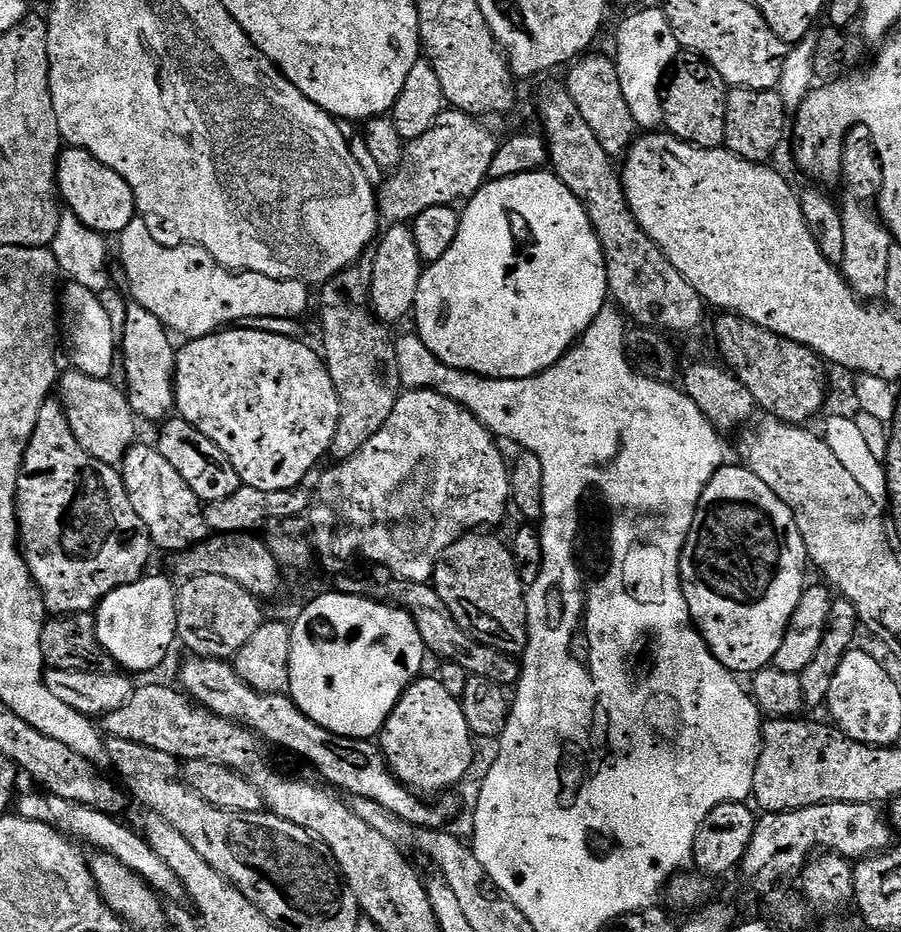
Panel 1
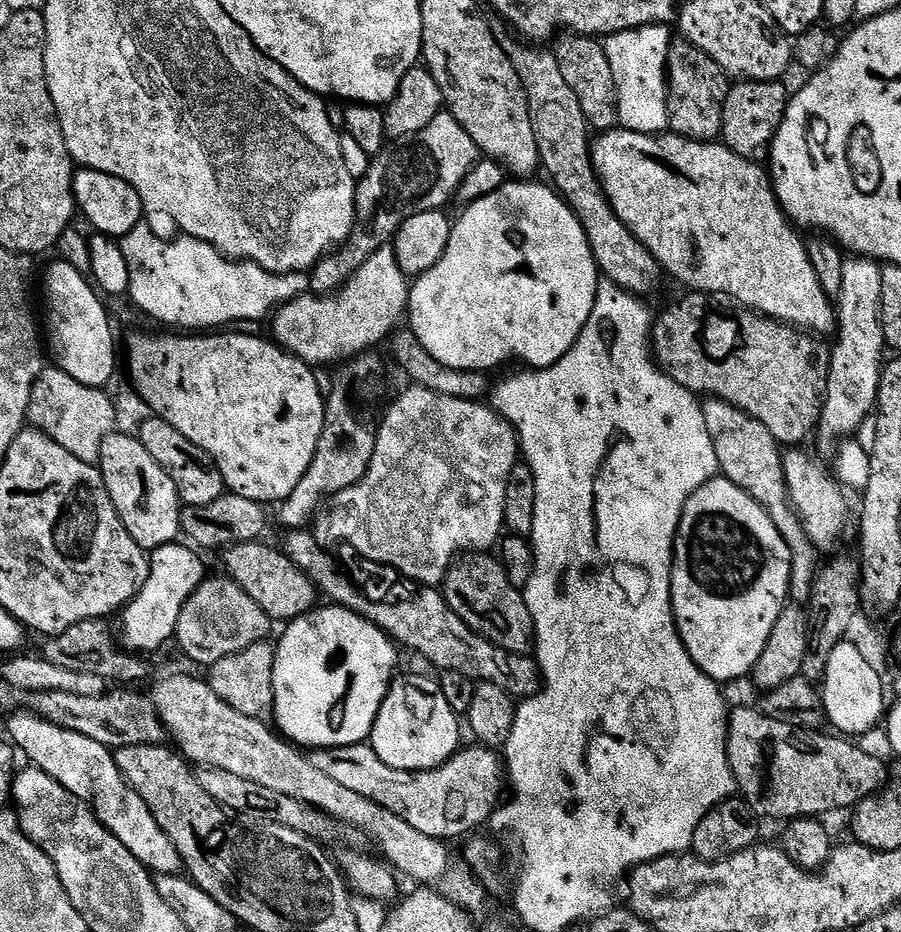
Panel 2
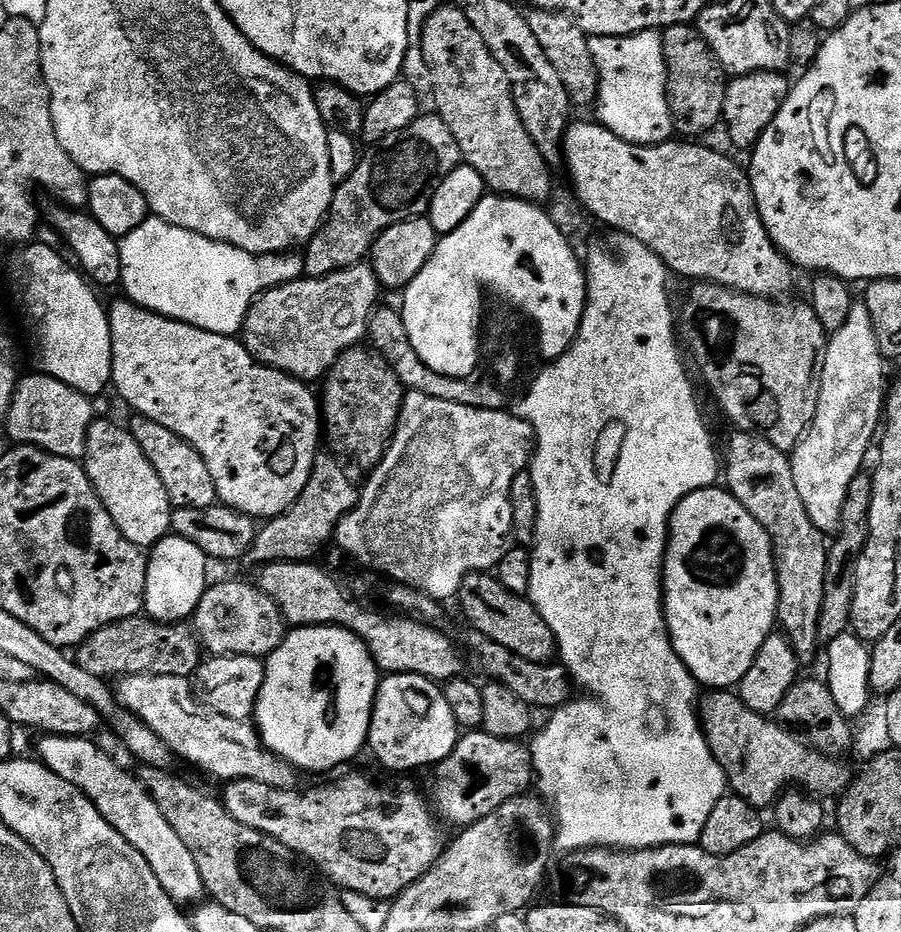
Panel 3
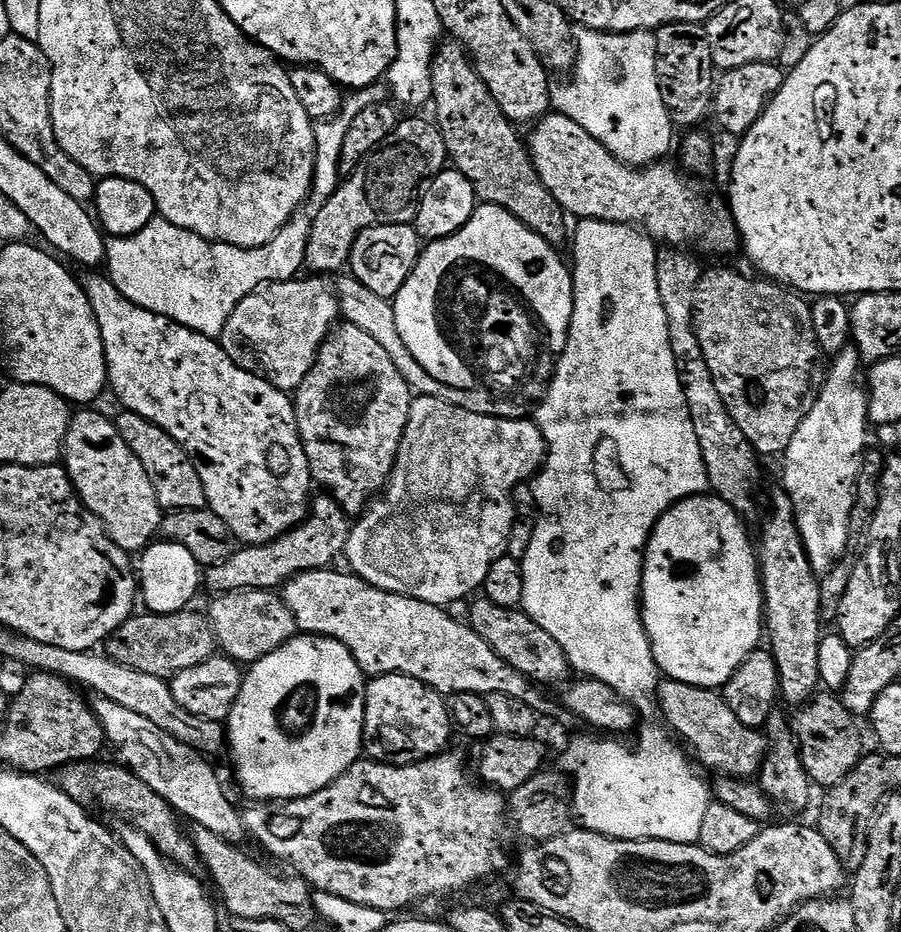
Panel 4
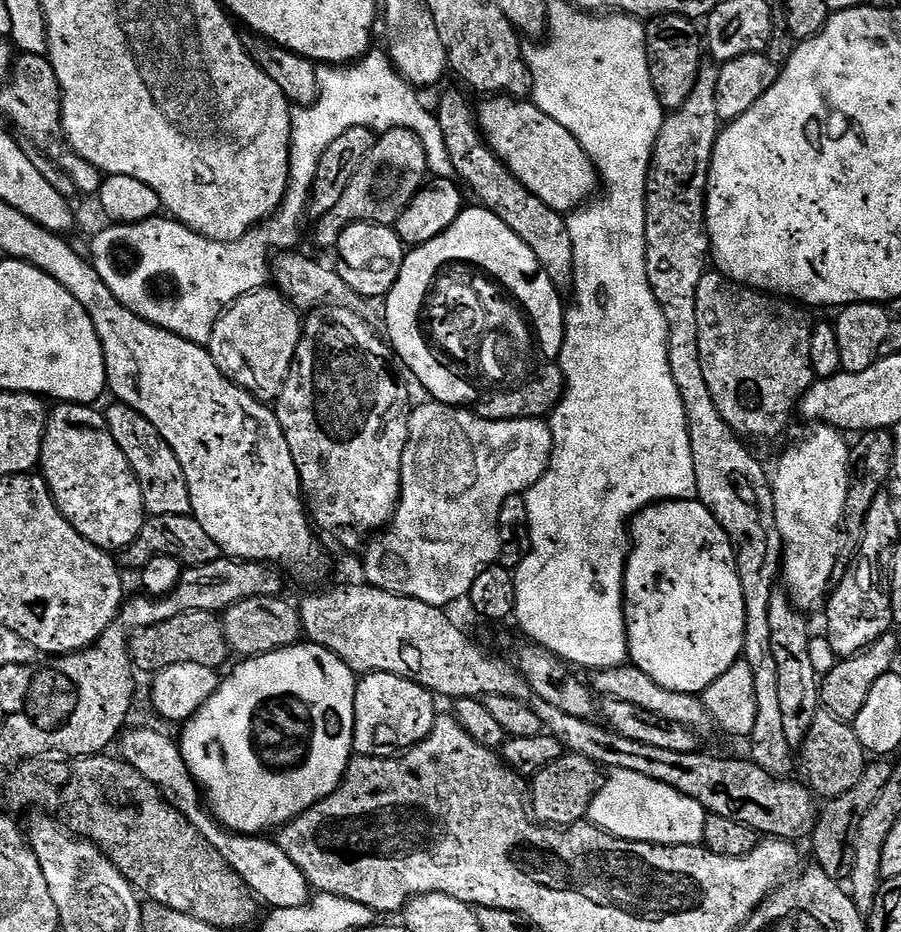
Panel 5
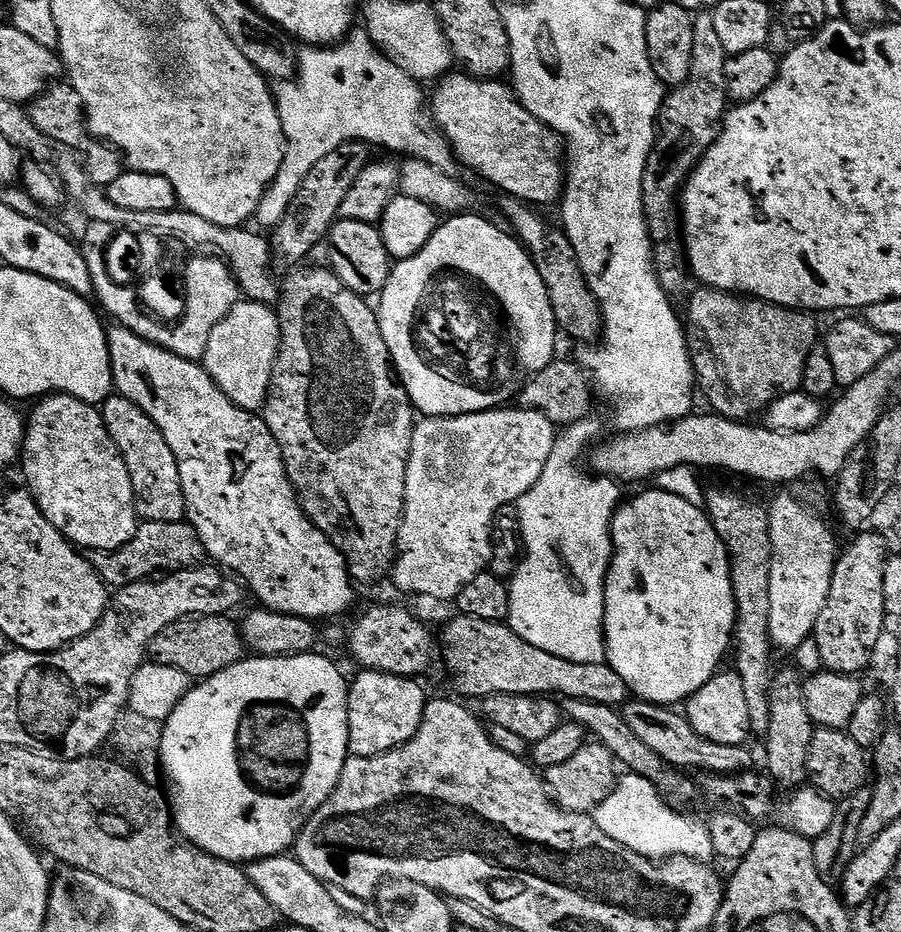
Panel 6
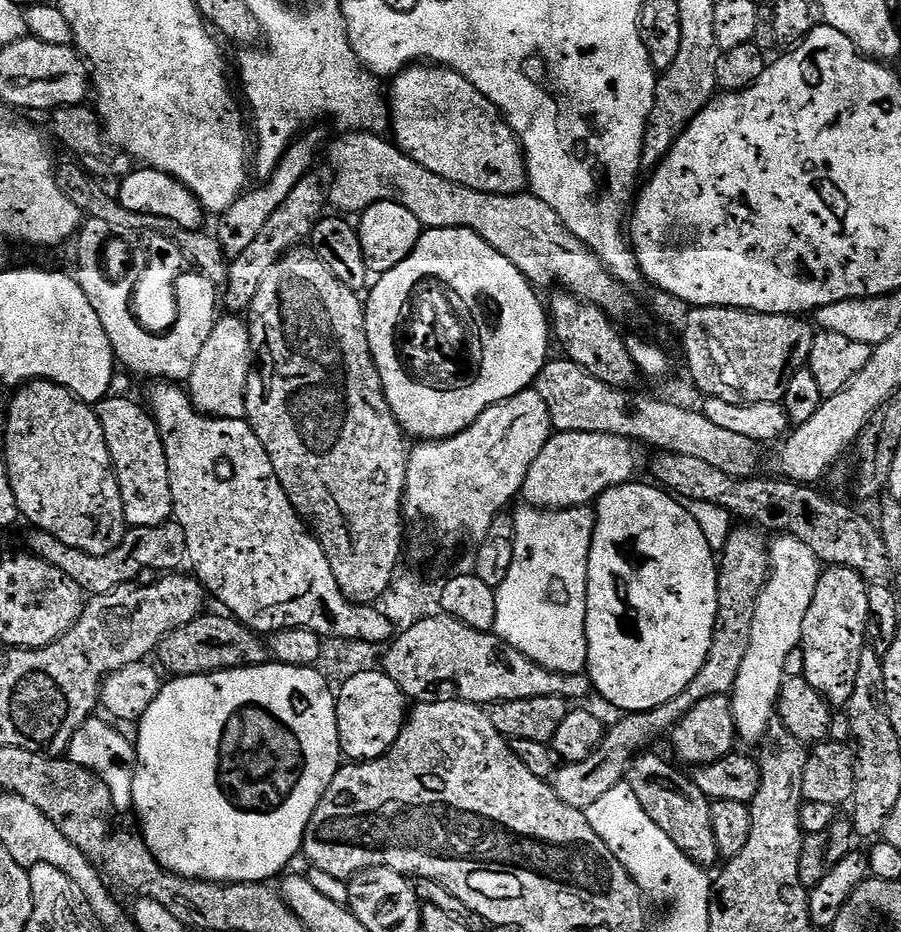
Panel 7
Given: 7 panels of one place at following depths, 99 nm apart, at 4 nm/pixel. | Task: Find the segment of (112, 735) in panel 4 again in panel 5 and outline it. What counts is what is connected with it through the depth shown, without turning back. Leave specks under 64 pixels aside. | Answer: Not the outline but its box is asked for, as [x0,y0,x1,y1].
[119,728,309,909]

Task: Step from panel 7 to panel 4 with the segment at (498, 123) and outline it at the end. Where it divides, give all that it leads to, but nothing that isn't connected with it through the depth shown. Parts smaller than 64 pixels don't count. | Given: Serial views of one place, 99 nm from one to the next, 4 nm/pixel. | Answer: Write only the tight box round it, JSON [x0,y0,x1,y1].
[526,114,741,256]

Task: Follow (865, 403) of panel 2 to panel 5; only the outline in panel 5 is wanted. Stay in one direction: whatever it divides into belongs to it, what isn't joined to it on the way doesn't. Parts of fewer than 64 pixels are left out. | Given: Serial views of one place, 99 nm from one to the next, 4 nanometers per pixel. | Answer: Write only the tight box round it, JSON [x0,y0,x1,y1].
[770,426,850,610]

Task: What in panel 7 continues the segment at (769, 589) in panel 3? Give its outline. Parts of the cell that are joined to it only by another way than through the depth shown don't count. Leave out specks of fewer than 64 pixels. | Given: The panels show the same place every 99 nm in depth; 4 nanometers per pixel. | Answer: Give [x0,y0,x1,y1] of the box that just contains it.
[586,482,720,714]

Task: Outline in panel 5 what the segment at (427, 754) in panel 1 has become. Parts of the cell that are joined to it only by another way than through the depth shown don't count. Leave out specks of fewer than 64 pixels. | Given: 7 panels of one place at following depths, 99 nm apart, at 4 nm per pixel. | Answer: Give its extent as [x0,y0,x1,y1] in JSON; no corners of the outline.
[352,672,438,756]

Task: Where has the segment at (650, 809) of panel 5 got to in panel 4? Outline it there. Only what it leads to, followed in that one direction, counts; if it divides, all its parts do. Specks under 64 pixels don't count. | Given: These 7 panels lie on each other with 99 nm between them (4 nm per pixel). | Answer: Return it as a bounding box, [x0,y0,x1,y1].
[563,723,710,844]

